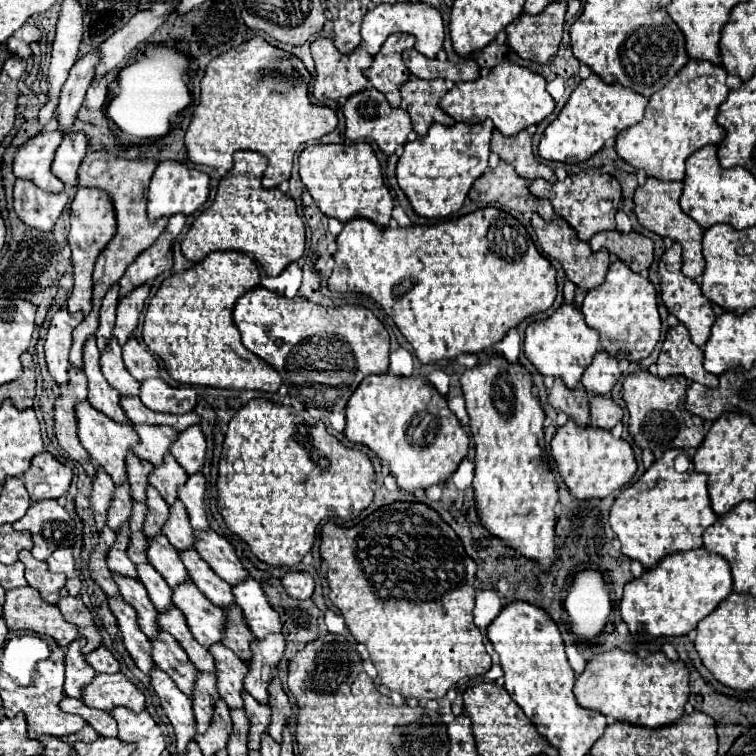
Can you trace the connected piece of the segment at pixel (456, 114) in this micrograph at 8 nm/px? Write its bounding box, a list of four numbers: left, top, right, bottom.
[440,61,554,135]

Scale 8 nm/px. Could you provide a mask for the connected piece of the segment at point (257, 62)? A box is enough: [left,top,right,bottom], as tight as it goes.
[184,35,338,187]

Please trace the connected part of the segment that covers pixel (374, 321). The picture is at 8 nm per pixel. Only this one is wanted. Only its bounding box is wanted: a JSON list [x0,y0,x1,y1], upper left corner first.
[234,287,390,411]

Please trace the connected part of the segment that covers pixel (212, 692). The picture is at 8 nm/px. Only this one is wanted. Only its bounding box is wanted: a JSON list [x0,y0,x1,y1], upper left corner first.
[194,673,220,733]

